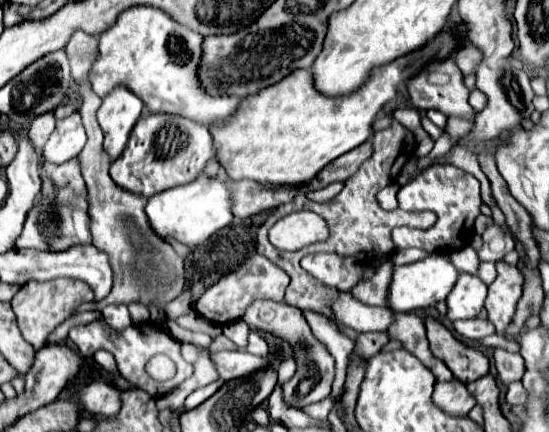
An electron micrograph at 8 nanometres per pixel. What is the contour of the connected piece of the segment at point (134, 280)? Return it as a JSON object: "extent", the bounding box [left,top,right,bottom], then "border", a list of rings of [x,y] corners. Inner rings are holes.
{"extent":[65,31,185,309],"border":[[[75,31],[65,45],[65,53],[69,57],[69,67],[71,67],[71,79],[79,85],[79,95],[81,95],[81,107],[79,113],[83,117],[83,127],[87,131],[87,143],[83,151],[79,153],[79,161],[83,165],[81,173],[87,185],[89,193],[89,213],[91,213],[91,235],[93,235],[93,245],[97,249],[103,249],[111,257],[111,265],[115,269],[115,285],[111,293],[101,301],[101,305],[111,305],[111,303],[131,303],[131,301],[141,301],[143,305],[149,305],[151,301],[157,303],[161,309],[165,309],[165,303],[175,299],[177,295],[183,293],[185,287],[185,269],[183,269],[183,259],[173,251],[173,247],[161,237],[155,235],[147,221],[145,205],[147,199],[141,195],[133,195],[129,191],[123,191],[123,187],[115,185],[115,181],[109,175],[109,165],[111,159],[103,151],[103,133],[101,127],[95,119],[95,113],[101,105],[101,99],[95,97],[91,91],[91,85],[87,81],[89,69],[97,57],[97,45],[99,37],[89,35],[85,31]]]}

